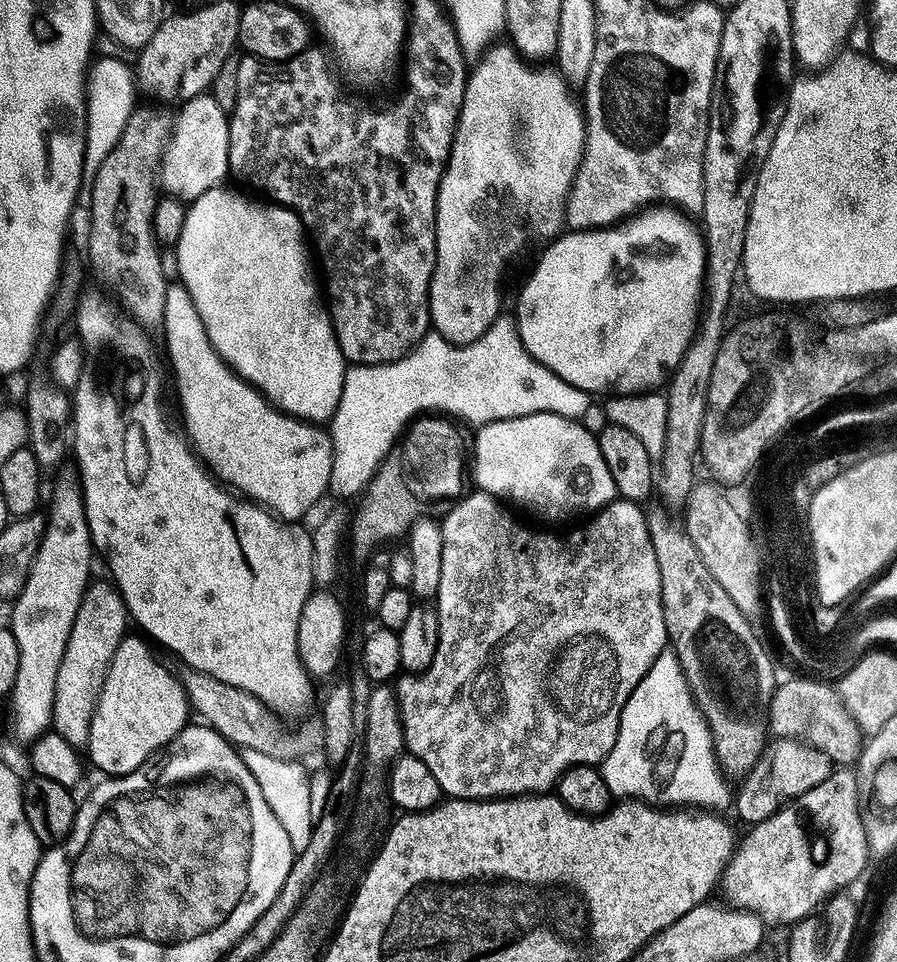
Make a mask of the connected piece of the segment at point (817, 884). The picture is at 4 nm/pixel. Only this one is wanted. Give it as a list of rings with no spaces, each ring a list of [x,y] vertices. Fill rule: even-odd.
[[[852,770],[833,771],[831,776],[818,782],[818,786],[806,790],[791,802],[785,803],[778,811],[773,812],[770,818],[751,825],[747,831],[748,833],[737,843],[732,857],[728,859],[728,865],[724,867],[718,892],[725,896],[721,897],[731,907],[744,908],[754,913],[768,926],[772,924],[793,926],[801,921],[807,921],[810,917],[808,915],[820,903],[819,908],[859,876],[865,875],[864,867],[867,866],[868,860],[870,861],[856,773]],[[816,832],[820,832],[819,839],[828,849],[823,863],[815,861],[811,856],[813,843],[817,839]]]

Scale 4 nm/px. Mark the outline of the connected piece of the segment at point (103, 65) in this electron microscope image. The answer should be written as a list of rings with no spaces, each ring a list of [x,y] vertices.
[[[100,60],[91,65],[86,76],[86,115],[88,129],[84,135],[84,178],[80,182],[79,207],[92,207],[92,183],[98,174],[98,166],[106,162],[106,154],[114,150],[118,138],[128,121],[136,100],[136,88],[128,77],[128,68],[120,60]]]

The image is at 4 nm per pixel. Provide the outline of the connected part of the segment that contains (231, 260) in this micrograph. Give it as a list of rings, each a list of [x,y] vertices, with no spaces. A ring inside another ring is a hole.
[[[228,186],[206,190],[206,194],[191,201],[184,213],[180,240],[174,245],[176,268],[180,271],[178,280],[190,294],[214,350],[233,372],[253,384],[287,416],[328,422],[342,398],[346,361],[322,299],[321,285],[320,288],[316,285],[316,276],[312,273],[313,257],[300,215],[288,206],[263,203],[247,200],[231,192]]]

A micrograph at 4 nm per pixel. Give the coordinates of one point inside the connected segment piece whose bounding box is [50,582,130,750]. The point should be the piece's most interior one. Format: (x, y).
(101, 624)

